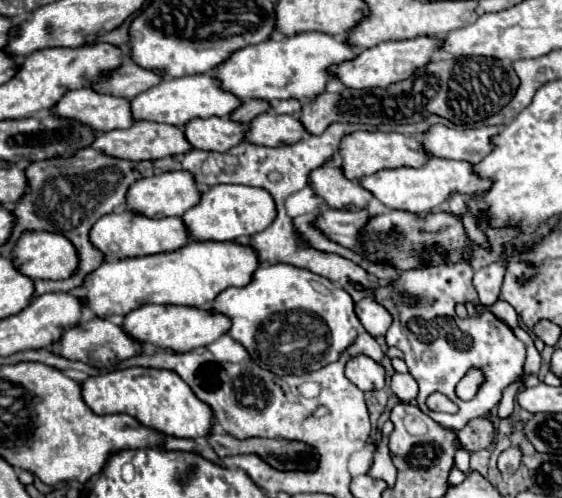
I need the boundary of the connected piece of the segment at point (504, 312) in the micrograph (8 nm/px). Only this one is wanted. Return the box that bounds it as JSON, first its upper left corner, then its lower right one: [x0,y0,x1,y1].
[478,300,519,329]

